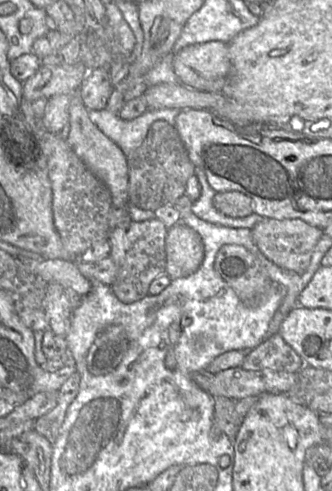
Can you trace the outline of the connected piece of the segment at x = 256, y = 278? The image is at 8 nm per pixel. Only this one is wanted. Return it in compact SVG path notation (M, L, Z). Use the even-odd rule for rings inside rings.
M237 244L222 246L217 252L214 267L245 305L256 307L266 301L274 281L245 247Z

